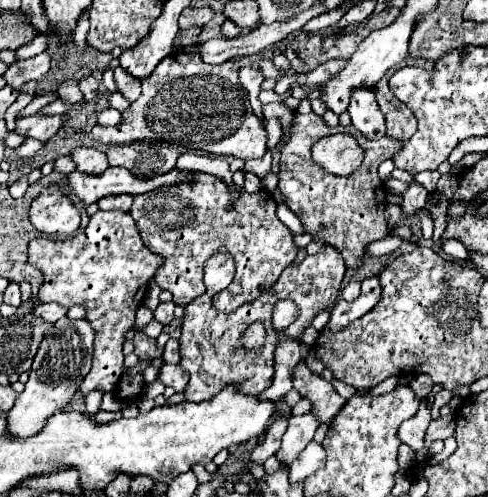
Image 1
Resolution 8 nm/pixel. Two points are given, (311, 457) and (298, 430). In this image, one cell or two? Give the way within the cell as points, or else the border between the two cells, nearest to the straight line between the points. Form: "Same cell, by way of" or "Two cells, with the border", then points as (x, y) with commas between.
Two cells, with the border (287, 467), (292, 465), (293, 461), (296, 461), (301, 456), (305, 447), (313, 440)

